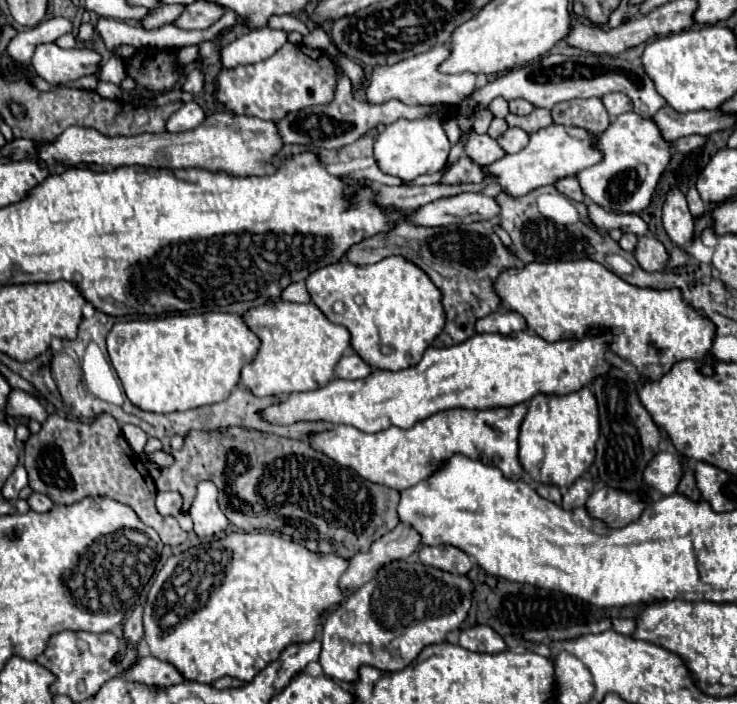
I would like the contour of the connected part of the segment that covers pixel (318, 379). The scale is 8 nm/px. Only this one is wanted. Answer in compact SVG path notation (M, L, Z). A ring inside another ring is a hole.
M266 302L242 314L246 326L260 338L256 358L240 372L240 384L254 396L288 396L328 384L334 378L334 366L350 348L350 332L330 322L312 302Z

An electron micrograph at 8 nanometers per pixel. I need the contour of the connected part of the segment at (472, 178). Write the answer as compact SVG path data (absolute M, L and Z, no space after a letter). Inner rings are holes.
M462 156L444 176L442 182L446 184L456 184L456 182L480 182L482 176L482 168L478 164L474 164L474 160L470 160L470 156Z

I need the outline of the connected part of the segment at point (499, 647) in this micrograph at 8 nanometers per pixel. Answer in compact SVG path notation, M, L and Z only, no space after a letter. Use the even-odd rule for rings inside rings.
M478 624L474 628L466 628L460 632L460 638L458 638L458 644L466 650L472 650L472 652L504 652L506 646L504 646L504 640L502 636L486 626L486 624Z

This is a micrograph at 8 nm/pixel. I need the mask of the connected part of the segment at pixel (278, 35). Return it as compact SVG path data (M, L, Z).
M250 30L242 38L222 48L222 68L236 68L242 64L256 64L258 60L266 60L266 56L272 56L286 42L286 30Z

